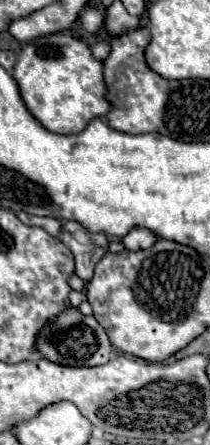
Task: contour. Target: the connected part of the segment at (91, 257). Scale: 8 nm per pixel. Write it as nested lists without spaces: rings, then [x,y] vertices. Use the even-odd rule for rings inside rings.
[[[67,222],[63,226],[61,240],[75,256],[75,274],[89,282],[93,278],[93,270],[97,262],[109,252],[109,240],[105,234],[91,234],[83,226],[75,222]]]

